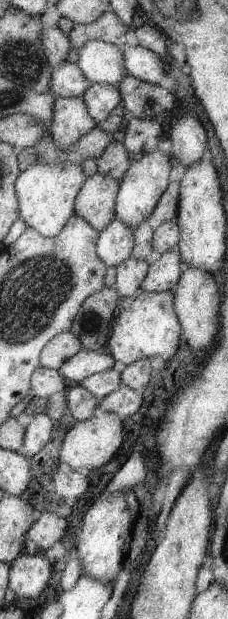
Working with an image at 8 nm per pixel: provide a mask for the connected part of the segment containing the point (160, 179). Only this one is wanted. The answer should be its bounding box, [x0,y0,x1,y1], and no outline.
[114,151,174,229]

